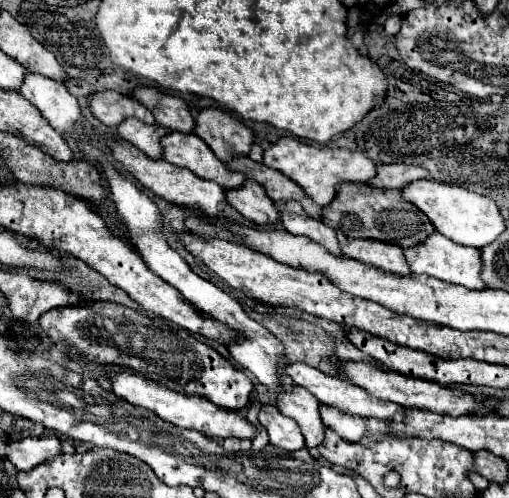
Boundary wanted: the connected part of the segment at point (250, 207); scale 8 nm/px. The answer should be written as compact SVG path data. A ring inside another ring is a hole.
M246 179L242 187L226 191L226 201L252 223L266 225L278 221L278 209L256 181Z

